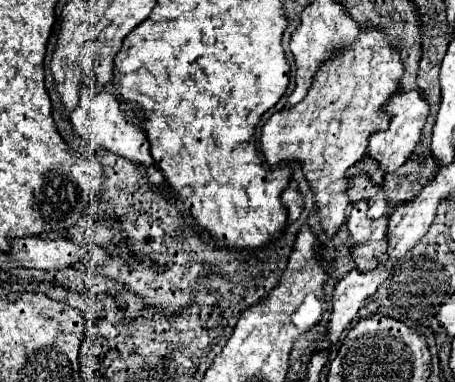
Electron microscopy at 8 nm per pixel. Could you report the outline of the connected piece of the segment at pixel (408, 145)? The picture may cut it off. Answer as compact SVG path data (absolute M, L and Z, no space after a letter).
M412 89L412 91L406 91L406 93L400 91L400 93L392 95L388 99L386 111L392 115L390 127L386 131L378 131L378 133L374 133L370 137L370 143L368 143L366 153L370 157L374 157L380 163L380 167L388 173L388 171L396 171L398 167L402 167L410 159L416 143L422 137L422 127L426 125L426 119L430 115L430 103L424 97L422 89Z

